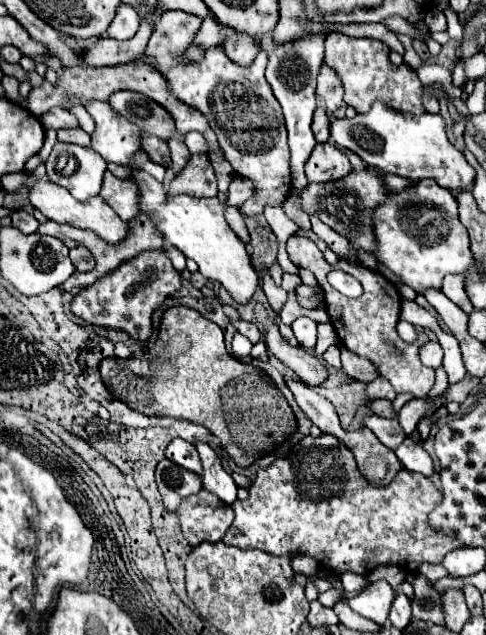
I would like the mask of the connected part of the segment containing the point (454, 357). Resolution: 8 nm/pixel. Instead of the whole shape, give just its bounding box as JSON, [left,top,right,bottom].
[438,332,466,384]

